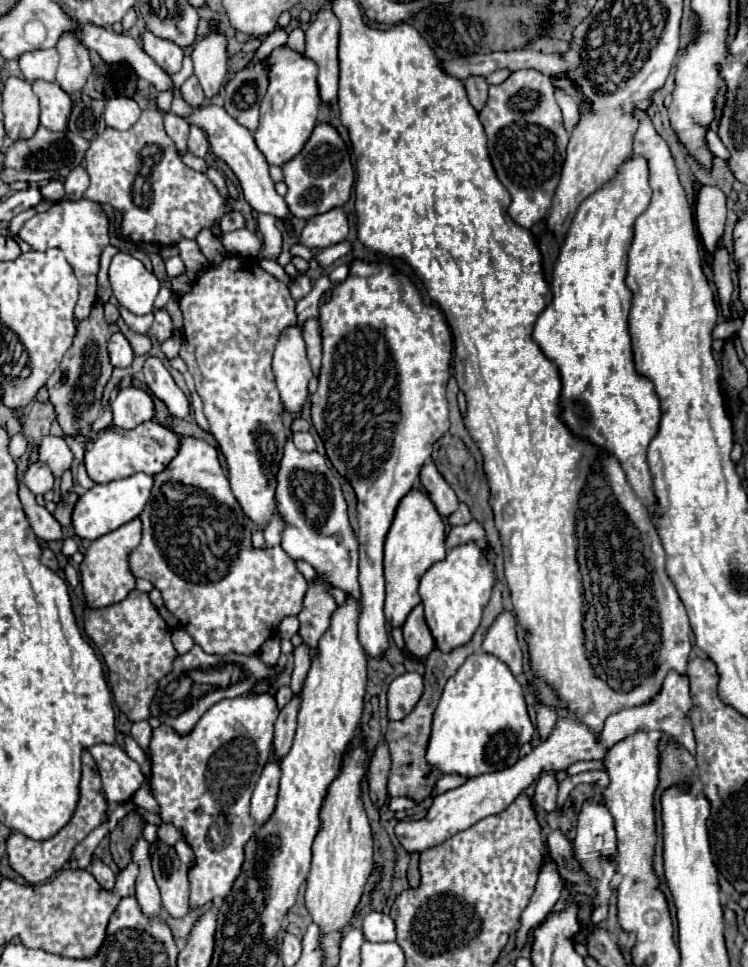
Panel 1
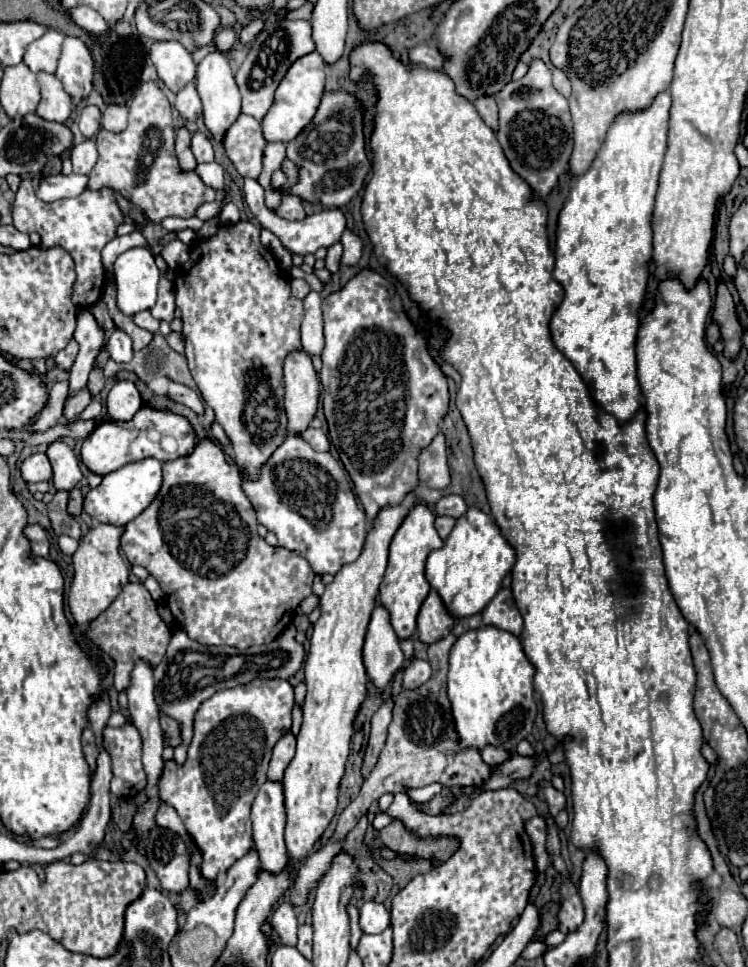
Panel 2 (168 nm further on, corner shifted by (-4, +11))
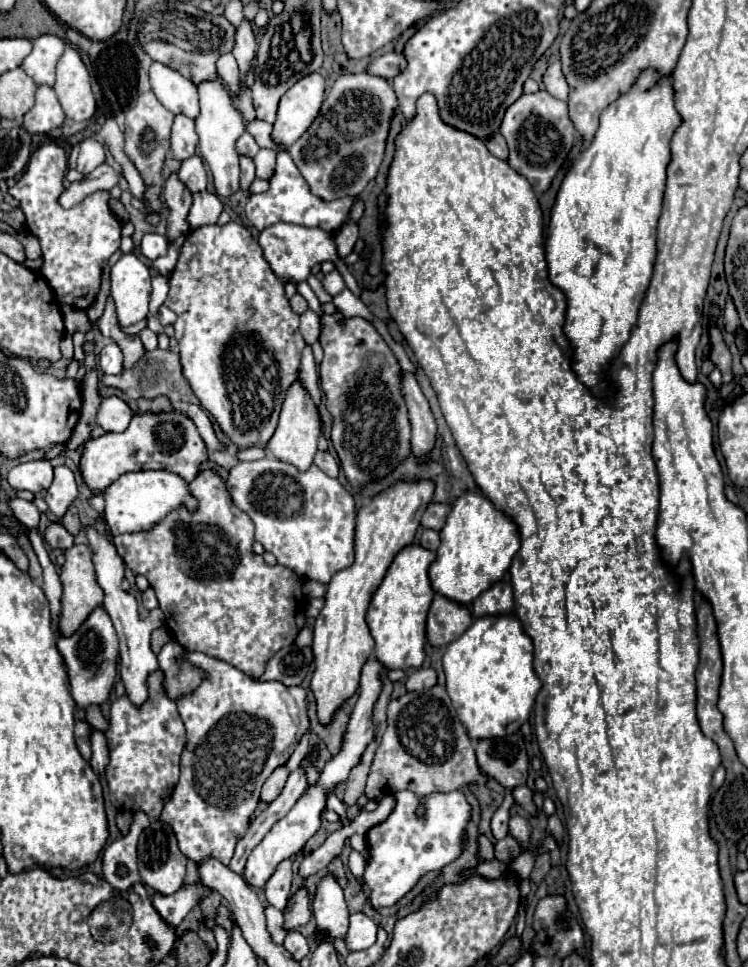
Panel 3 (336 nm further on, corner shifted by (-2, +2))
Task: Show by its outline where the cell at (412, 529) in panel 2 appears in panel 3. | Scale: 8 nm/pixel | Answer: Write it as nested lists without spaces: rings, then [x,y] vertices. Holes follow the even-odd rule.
[[[419,545],[405,547],[391,563],[383,583],[373,595],[367,611],[367,623],[375,639],[375,657],[385,669],[417,669],[425,659],[425,619],[433,601],[433,587],[429,581],[429,565],[435,561],[435,553]]]

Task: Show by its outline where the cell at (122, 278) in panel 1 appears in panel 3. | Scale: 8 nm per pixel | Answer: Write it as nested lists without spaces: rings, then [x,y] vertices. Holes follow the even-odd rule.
[[[123,255],[111,267],[111,297],[117,307],[117,319],[129,327],[147,317],[151,293],[151,275],[145,263],[135,255]]]

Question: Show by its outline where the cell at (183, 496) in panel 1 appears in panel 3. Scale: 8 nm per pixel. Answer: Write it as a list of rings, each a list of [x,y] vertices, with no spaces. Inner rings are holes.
[[[203,471],[203,473],[197,475],[195,481],[189,483],[189,487],[191,487],[191,493],[199,499],[199,511],[189,513],[185,507],[181,507],[181,509],[173,511],[173,513],[171,513],[163,523],[159,523],[153,531],[147,531],[147,533],[141,531],[141,533],[131,533],[131,535],[115,535],[115,537],[113,537],[113,543],[115,543],[117,551],[119,551],[119,555],[125,559],[125,565],[127,565],[135,575],[145,575],[145,577],[147,577],[149,585],[151,585],[153,591],[157,593],[159,607],[161,607],[161,611],[163,611],[163,615],[165,615],[165,625],[167,625],[169,633],[173,635],[173,639],[175,639],[179,645],[183,645],[183,647],[189,649],[189,651],[201,651],[201,653],[205,653],[205,655],[209,655],[209,657],[221,659],[221,661],[233,665],[235,669],[243,671],[245,675],[249,675],[249,677],[253,677],[253,679],[259,679],[259,677],[263,675],[265,667],[267,667],[267,661],[269,661],[279,649],[283,649],[285,645],[291,645],[291,643],[295,641],[297,633],[301,631],[301,627],[305,625],[305,601],[303,601],[303,591],[301,591],[301,589],[303,589],[303,579],[301,579],[299,575],[295,575],[291,569],[283,567],[283,565],[275,565],[275,567],[267,565],[267,563],[263,561],[261,555],[255,555],[255,553],[253,553],[251,545],[253,545],[253,529],[255,529],[255,525],[251,523],[251,519],[247,519],[247,515],[243,515],[243,511],[239,511],[239,509],[231,503],[231,495],[227,493],[227,487],[225,487],[225,483],[221,481],[219,475],[215,475],[213,471]]]

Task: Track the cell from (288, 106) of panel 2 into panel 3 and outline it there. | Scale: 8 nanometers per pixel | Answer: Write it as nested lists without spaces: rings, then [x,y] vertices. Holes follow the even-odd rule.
[[[315,73],[303,77],[295,87],[291,87],[277,111],[277,121],[273,125],[273,139],[277,143],[293,145],[319,115],[321,103],[325,99],[325,79]]]

